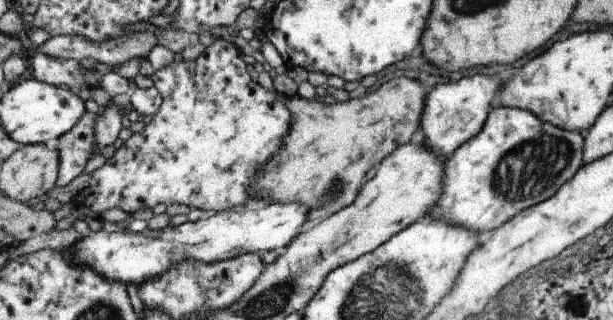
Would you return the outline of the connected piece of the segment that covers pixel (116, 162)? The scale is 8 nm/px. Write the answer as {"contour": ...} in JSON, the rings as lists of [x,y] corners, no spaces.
{"contour":[[[217,39],[214,44],[207,46],[196,60],[178,63],[173,62],[170,66],[156,71],[151,76],[151,79],[152,82],[154,82],[154,87],[158,89],[158,92],[160,92],[163,98],[158,112],[154,115],[151,122],[145,126],[143,132],[132,133],[132,135],[124,141],[122,146],[116,149],[111,157],[106,159],[105,164],[91,174],[88,187],[79,191],[72,202],[74,202],[76,206],[88,206],[92,212],[95,212],[101,218],[106,210],[112,210],[112,208],[121,208],[123,211],[131,214],[136,212],[136,210],[140,210],[140,208],[153,208],[156,204],[160,203],[166,205],[187,204],[188,206],[194,206],[196,209],[202,209],[203,211],[210,211],[212,213],[244,207],[246,200],[251,198],[249,186],[253,183],[253,180],[256,179],[255,176],[257,172],[261,171],[261,168],[264,167],[274,155],[277,155],[285,138],[285,134],[289,131],[290,125],[293,122],[289,108],[278,98],[276,92],[268,92],[268,90],[262,88],[258,82],[253,82],[245,69],[245,65],[242,54],[240,54],[239,49],[234,43],[224,39]]]}

